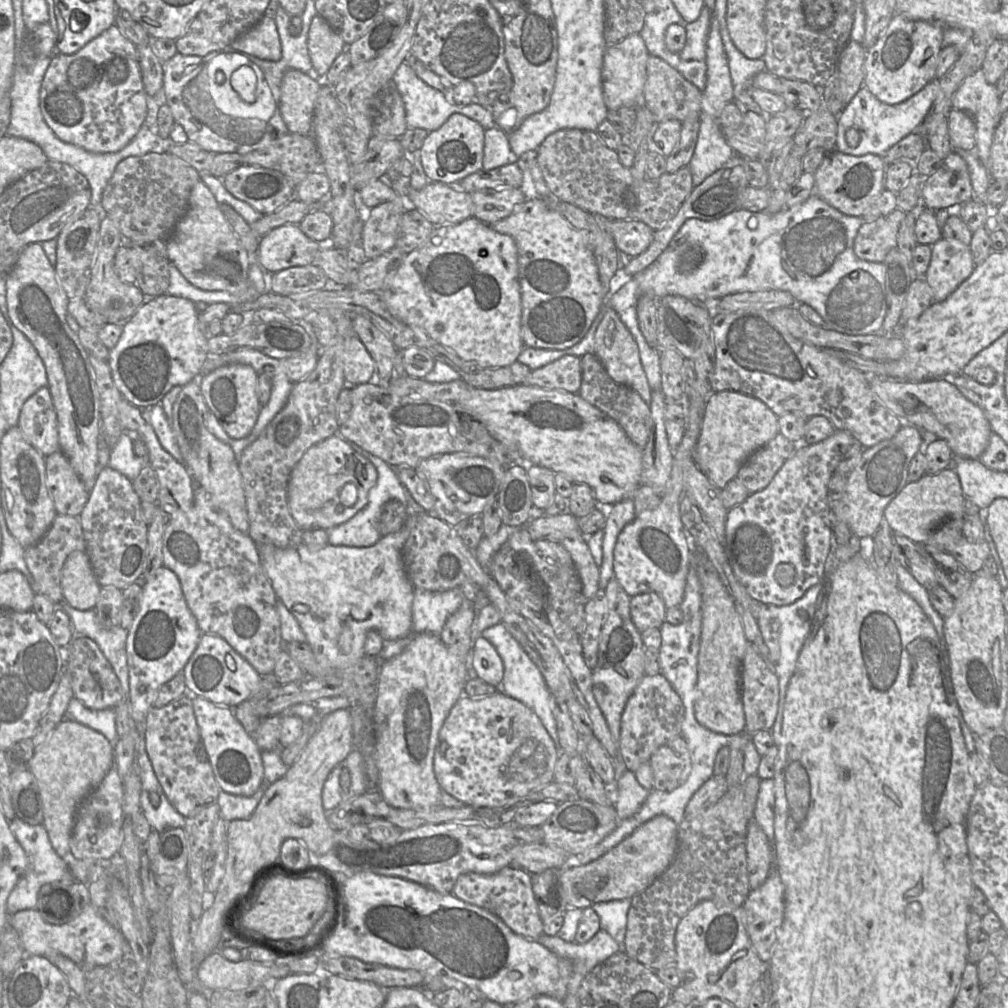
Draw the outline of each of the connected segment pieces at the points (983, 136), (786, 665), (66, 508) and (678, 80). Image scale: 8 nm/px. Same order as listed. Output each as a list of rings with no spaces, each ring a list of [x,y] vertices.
[[[982,70],[968,76],[952,99],[952,108],[969,113],[976,125],[976,155],[988,169],[990,150],[1000,120],[1000,95],[996,85],[988,83]]]
[[[817,583],[814,586],[810,587],[801,598],[799,598],[792,604],[784,605],[784,606],[767,605],[757,600],[754,600],[753,598],[751,601],[751,614],[756,619],[761,634],[763,634],[761,622],[760,622],[761,619],[769,620],[769,622],[779,621],[780,623],[780,628],[779,628],[780,656],[777,662],[774,664],[774,672],[777,676],[778,686],[779,686],[779,702],[778,702],[778,709],[777,709],[775,722],[770,730],[772,734],[772,738],[774,740],[774,744],[777,747],[781,741],[783,706],[785,702],[785,694],[786,694],[787,686],[789,684],[790,678],[792,677],[795,671],[799,652],[811,630],[811,624],[816,610],[816,603],[821,589],[822,589],[822,584]]]
[[[61,450],[45,457],[46,485],[58,514],[79,516],[90,492]]]
[[[650,55],[646,64],[646,81],[643,103],[654,115],[656,122],[676,119],[683,122],[690,113],[701,112],[702,92],[687,81],[676,69],[664,60]]]

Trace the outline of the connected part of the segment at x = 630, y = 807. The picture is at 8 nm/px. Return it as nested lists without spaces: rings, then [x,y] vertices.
[[[625,770],[618,774],[617,799],[614,809],[618,819],[623,820],[634,815],[647,799],[650,790],[643,788],[632,771]]]

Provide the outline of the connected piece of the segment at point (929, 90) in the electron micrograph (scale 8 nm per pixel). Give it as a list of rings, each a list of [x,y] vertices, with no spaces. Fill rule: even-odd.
[[[934,79],[909,99],[899,104],[889,105],[880,101],[865,86],[862,86],[838,115],[834,151],[852,156],[875,154],[882,157],[892,146],[920,127],[930,114],[938,91],[939,83]],[[849,128],[855,128],[860,133],[860,141],[856,147],[849,146],[845,140],[845,133]]]

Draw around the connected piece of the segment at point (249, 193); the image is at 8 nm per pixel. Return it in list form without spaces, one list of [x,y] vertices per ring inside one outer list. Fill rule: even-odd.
[[[244,164],[222,178],[227,191],[262,215],[291,201],[295,185],[279,171]]]

